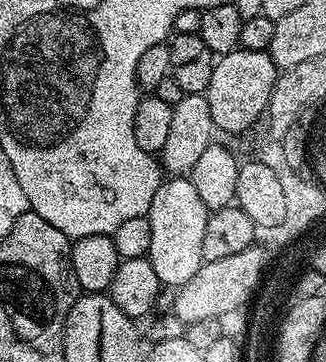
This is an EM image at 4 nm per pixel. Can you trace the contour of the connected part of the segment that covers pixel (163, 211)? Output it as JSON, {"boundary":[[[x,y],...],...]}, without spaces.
{"boundary":[[[171,176],[157,188],[157,196],[153,196],[153,204],[145,215],[149,220],[149,228],[153,231],[147,257],[164,287],[178,288],[185,285],[203,265],[201,244],[205,241],[208,213],[208,208],[201,204],[201,196],[197,196],[197,188],[193,188],[190,177]]]}

